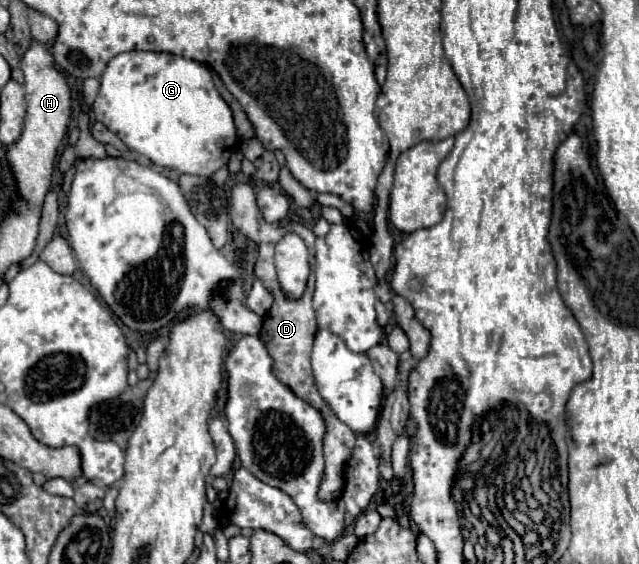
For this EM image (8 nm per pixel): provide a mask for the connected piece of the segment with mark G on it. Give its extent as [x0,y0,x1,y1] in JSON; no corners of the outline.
[93,51,237,175]

